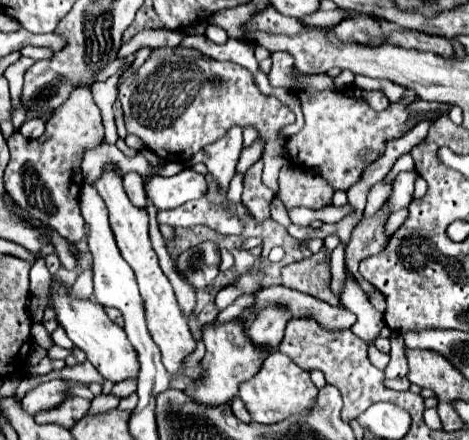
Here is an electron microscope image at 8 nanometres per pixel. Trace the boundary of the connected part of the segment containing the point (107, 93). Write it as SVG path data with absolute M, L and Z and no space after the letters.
M130 53L128 57L124 57L124 65L120 67L118 73L114 73L108 81L94 83L90 87L94 101L96 101L98 109L102 111L102 121L104 121L104 131L106 131L104 141L106 143L116 143L116 139L118 139L116 125L114 125L114 103L116 103L116 97L118 97L118 81L120 81L122 73L134 63L134 59L136 59L136 53Z

